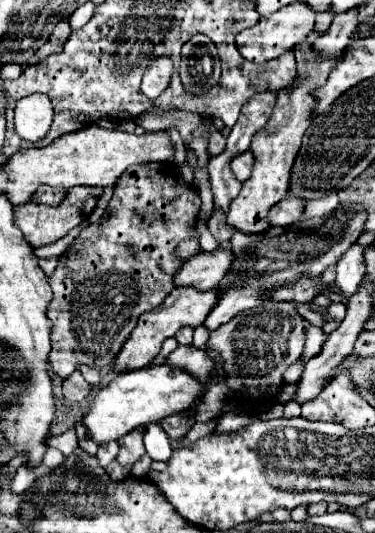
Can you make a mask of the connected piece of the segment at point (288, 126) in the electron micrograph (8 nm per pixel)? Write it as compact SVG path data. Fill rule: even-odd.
M296 48L296 64L298 64L298 78L294 80L294 88L286 88L280 92L280 100L276 100L276 112L272 114L272 120L256 132L252 138L252 154L256 158L252 176L242 184L242 190L238 198L230 204L230 212L226 216L226 222L242 232L242 234L264 234L270 230L270 220L268 220L268 208L272 208L276 202L280 202L290 188L290 170L294 164L294 158L300 150L302 136L306 128L312 122L312 104L314 96L312 90L324 84L328 78L328 72L332 70L332 64L336 64L338 58L316 58L316 54L310 48Z

